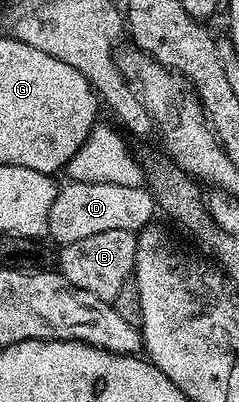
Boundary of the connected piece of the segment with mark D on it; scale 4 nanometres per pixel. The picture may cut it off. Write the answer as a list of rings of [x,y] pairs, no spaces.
[[[71,181],[60,188],[53,207],[49,207],[49,227],[47,237],[56,246],[77,243],[88,235],[101,235],[101,231],[129,231],[138,234],[140,229],[152,224],[151,217],[157,213],[155,197],[143,185],[120,187],[118,183],[81,183]]]

